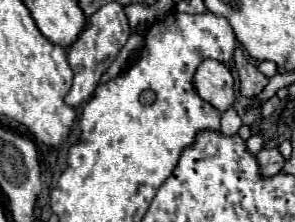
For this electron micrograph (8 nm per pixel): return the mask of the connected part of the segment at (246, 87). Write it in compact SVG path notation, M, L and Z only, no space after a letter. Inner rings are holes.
M237 45L235 49L235 69L239 75L239 89L245 97L255 97L267 85L267 77L257 69L257 65L247 57L247 53Z

